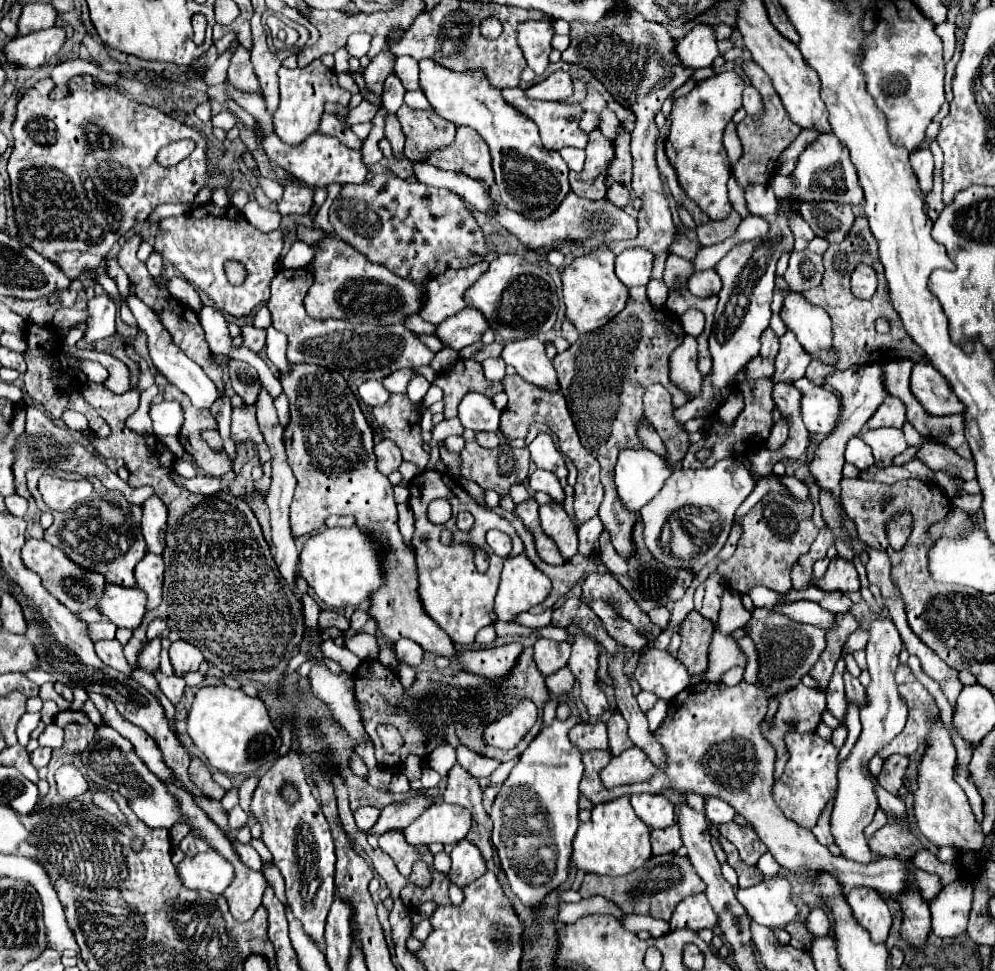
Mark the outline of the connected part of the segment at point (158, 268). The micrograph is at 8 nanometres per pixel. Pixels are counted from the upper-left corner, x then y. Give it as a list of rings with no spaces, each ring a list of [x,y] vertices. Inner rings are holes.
[[[152,251],[146,261],[146,267],[152,273],[152,277],[160,277],[162,275],[162,257],[156,251]]]

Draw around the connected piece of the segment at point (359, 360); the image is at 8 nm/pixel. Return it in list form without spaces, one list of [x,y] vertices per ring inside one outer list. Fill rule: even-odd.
[[[280,269],[272,279],[272,295],[268,309],[272,313],[272,325],[288,337],[288,361],[290,363],[314,363],[340,373],[358,375],[366,379],[382,379],[400,367],[430,365],[434,351],[420,343],[416,333],[404,325],[354,325],[346,321],[316,321],[304,311],[304,295],[312,283],[310,269]]]

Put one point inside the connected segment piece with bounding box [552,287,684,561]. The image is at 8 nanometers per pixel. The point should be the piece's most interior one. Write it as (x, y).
(603, 376)

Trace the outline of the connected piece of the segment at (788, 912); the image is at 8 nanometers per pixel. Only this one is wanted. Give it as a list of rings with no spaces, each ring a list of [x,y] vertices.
[[[774,875],[764,877],[754,887],[738,889],[736,897],[756,923],[770,929],[782,929],[798,915],[790,891],[792,883],[784,875]]]

